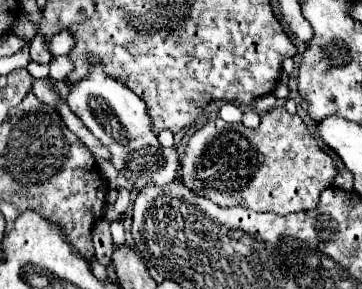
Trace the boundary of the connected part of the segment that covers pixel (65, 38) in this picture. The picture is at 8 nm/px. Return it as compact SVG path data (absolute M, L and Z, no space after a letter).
M68 30L58 32L52 40L50 40L50 52L52 54L68 54L72 46L72 36Z

